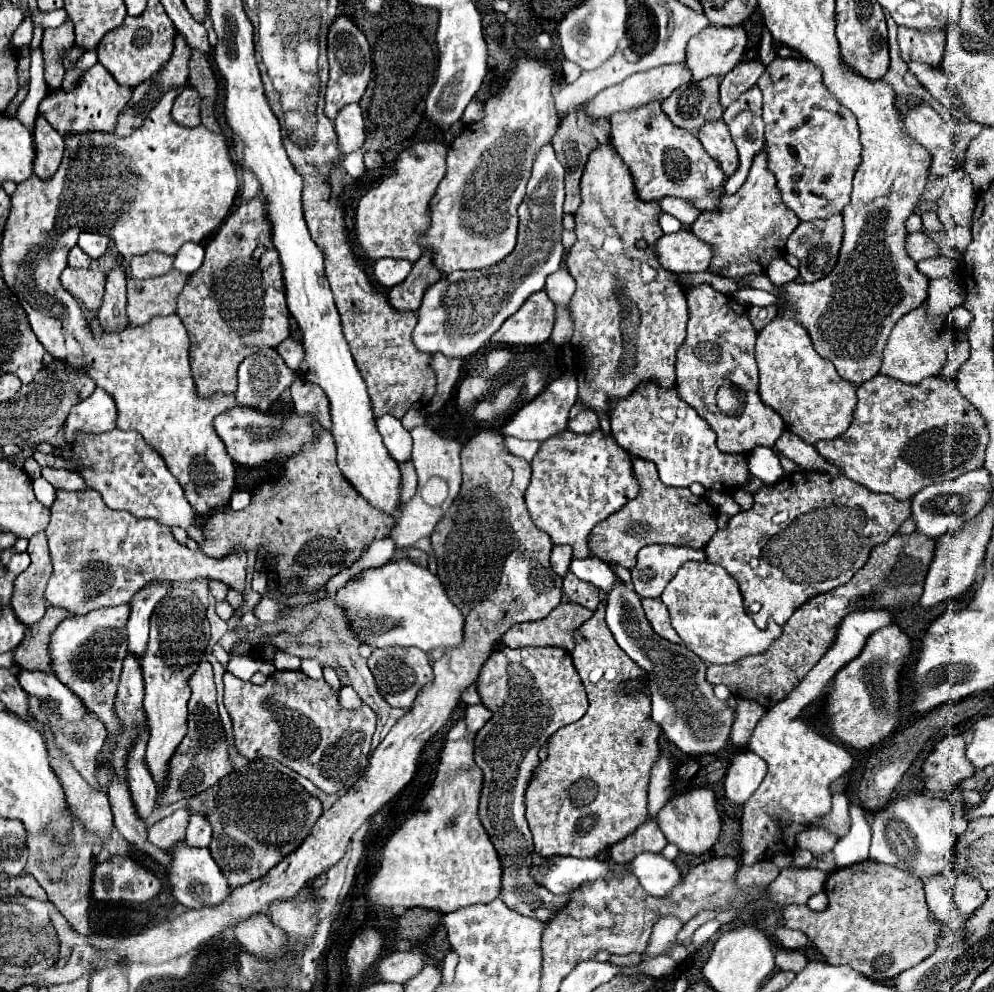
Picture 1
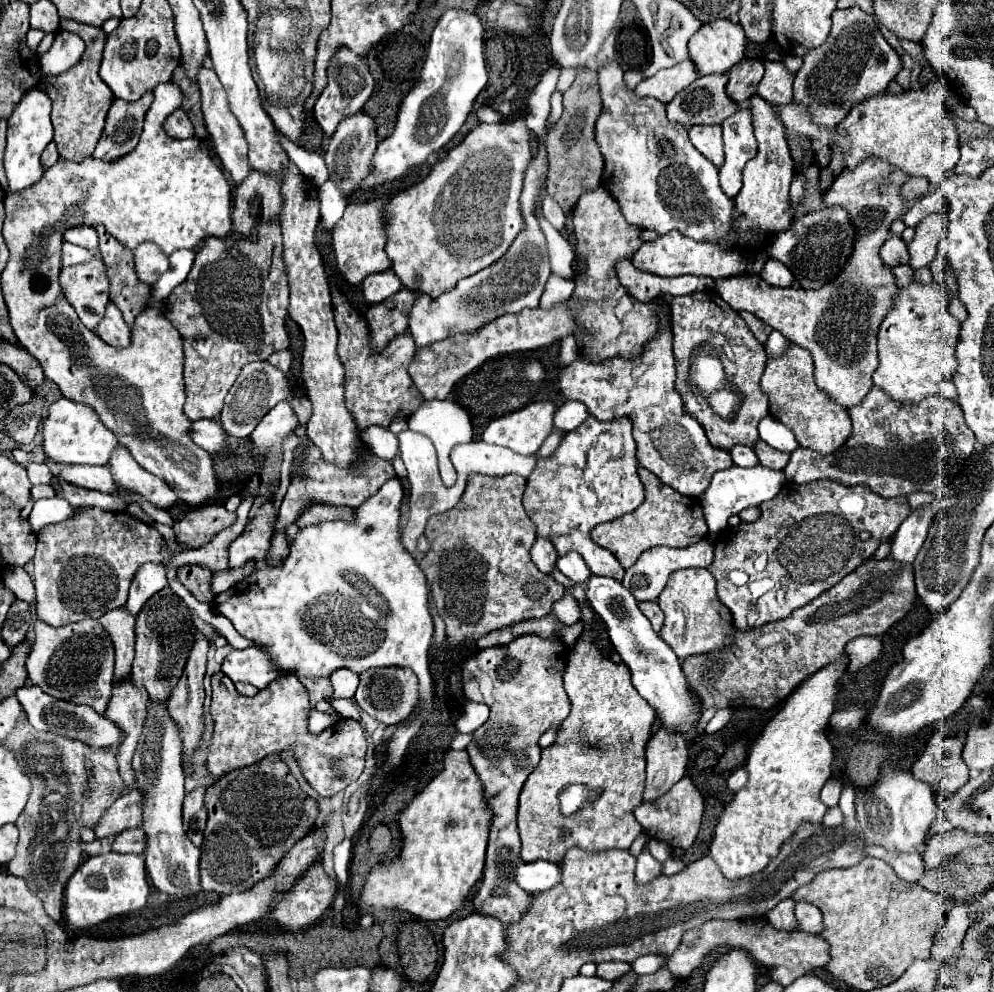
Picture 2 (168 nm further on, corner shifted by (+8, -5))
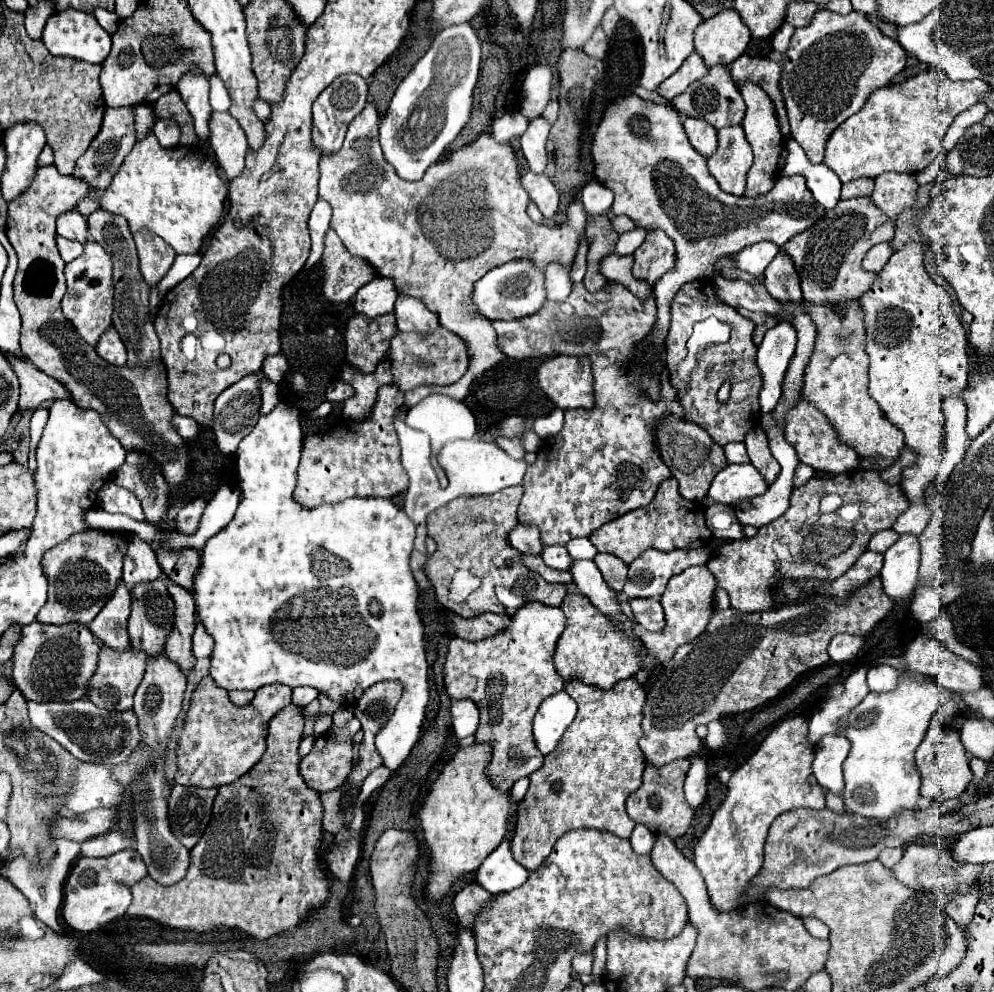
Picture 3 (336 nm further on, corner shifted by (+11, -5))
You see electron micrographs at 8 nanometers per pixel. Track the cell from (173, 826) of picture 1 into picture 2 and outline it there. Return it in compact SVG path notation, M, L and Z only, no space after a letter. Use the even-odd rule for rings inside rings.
M140 827L138 829L126 829L112 843L112 851L116 851L116 853L138 853L138 855L142 855L144 845L146 845L144 843L144 831L140 831Z

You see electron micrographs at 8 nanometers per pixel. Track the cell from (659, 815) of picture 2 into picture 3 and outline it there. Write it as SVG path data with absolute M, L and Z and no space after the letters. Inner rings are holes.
M675 759L673 763L667 763L663 767L651 767L651 763L645 761L643 783L637 791L633 791L627 797L627 803L625 803L629 817L635 823L649 827L655 835L667 833L671 839L681 837L693 819L693 809L687 805L685 793L683 793L683 781L685 781L687 769L689 769L689 759Z

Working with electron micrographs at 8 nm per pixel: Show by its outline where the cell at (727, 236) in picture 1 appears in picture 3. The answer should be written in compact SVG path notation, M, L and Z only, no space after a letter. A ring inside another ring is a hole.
M741 83L739 91L741 91L743 101L747 105L747 111L745 111L741 127L745 131L745 137L747 137L747 141L751 145L751 149L753 149L753 155L755 155L755 163L747 173L745 197L757 197L759 193L767 193L769 187L773 187L775 179L779 177L777 159L779 159L779 153L785 147L785 139L783 139L783 135L779 131L779 121L777 121L775 107L773 107L769 95L759 85L753 85L753 83Z

